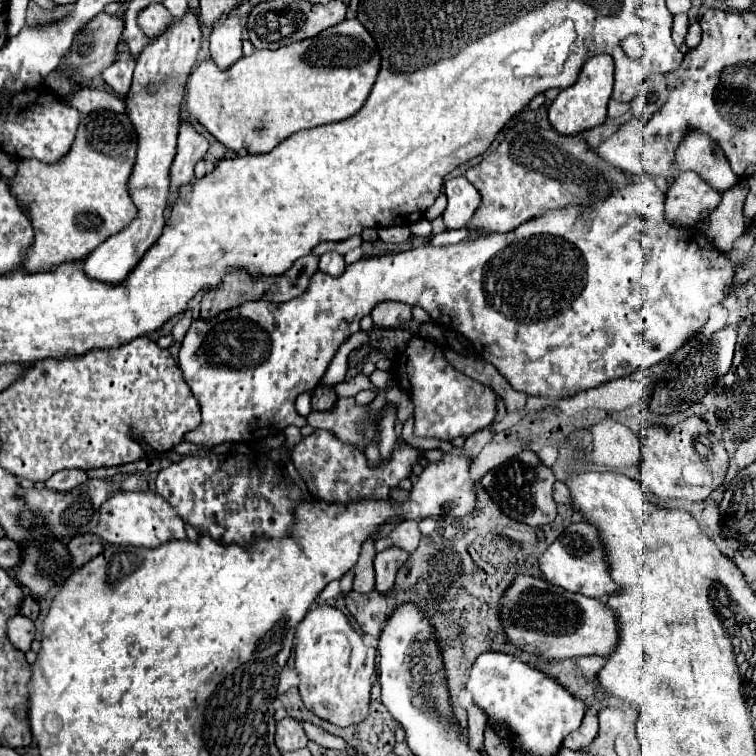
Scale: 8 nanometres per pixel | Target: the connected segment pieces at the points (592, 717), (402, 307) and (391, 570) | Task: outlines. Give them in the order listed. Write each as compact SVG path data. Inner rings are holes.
M587 709L581 727L567 735L567 739L563 739L563 745L573 751L579 751L581 747L587 747L595 739L595 735L597 735L597 711Z
M385 301L385 303L379 303L379 305L371 311L371 319L373 319L375 327L397 329L399 325L403 325L405 321L411 319L411 307L405 305L405 303Z
M391 547L387 551L377 553L375 557L375 591L379 593L389 593L395 583L395 575L399 567L407 561L409 553L397 547Z

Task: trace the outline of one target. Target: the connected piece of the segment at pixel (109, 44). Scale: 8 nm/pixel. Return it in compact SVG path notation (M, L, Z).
M123 3L115 15L97 15L79 35L75 35L75 43L67 57L71 69L79 67L81 81L99 75L113 63L119 35L125 29L125 11L127 3Z

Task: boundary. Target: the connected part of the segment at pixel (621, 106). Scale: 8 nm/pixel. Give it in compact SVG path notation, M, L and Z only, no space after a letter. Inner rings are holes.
M615 99L609 101L609 119L617 119L617 117L625 115L627 111L631 111L631 103L619 103Z

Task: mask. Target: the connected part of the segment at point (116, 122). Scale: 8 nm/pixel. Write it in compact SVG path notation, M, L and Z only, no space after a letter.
M93 111L89 115L81 115L77 137L67 157L63 157L53 165L35 159L19 161L15 177L9 179L9 191L17 199L19 209L27 213L33 225L33 243L21 263L27 271L43 271L67 261L85 259L107 237L115 235L127 223L133 221L137 209L129 197L127 181L135 163L135 151L137 151L137 135L127 115L113 111Z

